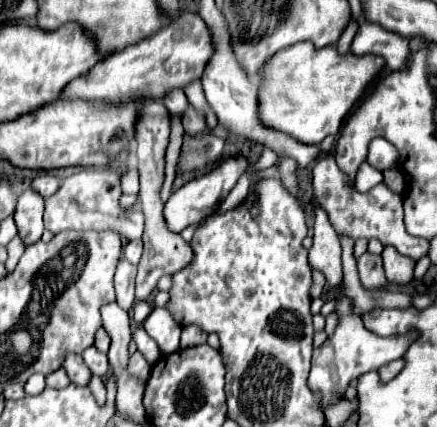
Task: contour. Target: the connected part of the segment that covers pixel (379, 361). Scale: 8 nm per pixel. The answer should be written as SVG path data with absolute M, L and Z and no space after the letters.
M340 291L336 293L336 299L338 299L340 325L336 327L334 335L328 337L324 341L324 345L314 351L312 371L308 377L308 387L316 395L320 395L322 411L326 411L326 407L330 407L330 405L336 405L344 397L350 381L358 379L360 375L364 375L368 371L376 371L378 367L382 367L394 359L400 359L404 355L404 351L408 349L408 343L412 343L412 335L408 335L408 339L388 339L388 337L380 337L380 335L368 331L364 327L364 323L360 323L360 317L352 313L350 299L346 299Z

